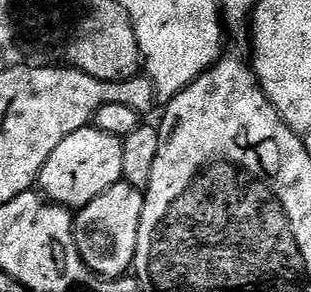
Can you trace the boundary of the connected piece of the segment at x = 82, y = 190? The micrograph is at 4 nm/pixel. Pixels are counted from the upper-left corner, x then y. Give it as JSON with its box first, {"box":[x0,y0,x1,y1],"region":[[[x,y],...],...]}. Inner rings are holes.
{"box":[38,126,123,210],"region":[[[87,126],[76,130],[76,134],[68,134],[68,138],[64,138],[64,142],[52,150],[52,158],[44,162],[44,170],[38,175],[40,192],[47,200],[61,204],[63,208],[77,210],[88,206],[92,198],[100,198],[104,190],[119,183],[123,166],[121,139]]]}

